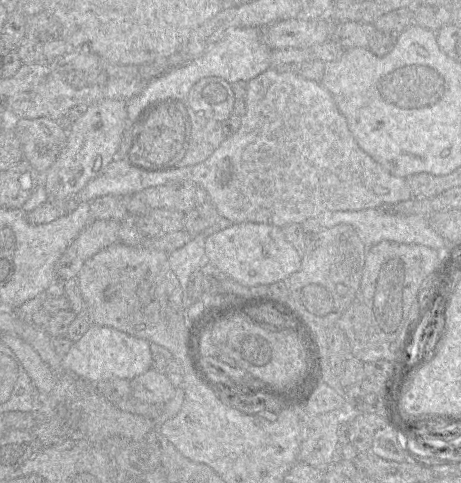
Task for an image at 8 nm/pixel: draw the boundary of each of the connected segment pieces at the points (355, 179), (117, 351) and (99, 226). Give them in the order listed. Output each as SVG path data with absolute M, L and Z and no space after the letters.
M269 68L248 82L244 100L247 110L239 130L227 137L205 161L151 172L133 167L122 156L118 156L104 173L91 180L76 196L64 200L48 199L27 213L28 221L35 225L47 224L70 213L81 202L91 202L106 195L131 196L151 187L186 180L205 189L220 217L232 223L265 223L280 228L292 223L302 224L324 212L393 207L414 197L406 178L392 175L360 148L332 95L320 82L305 79L297 72L281 73Z
M92 325L62 357L63 371L90 383L104 383L112 379L132 379L152 369L153 354L150 342L108 326Z
M92 220L69 245L56 264L61 281L76 279L84 263L95 254L119 241L121 222Z

